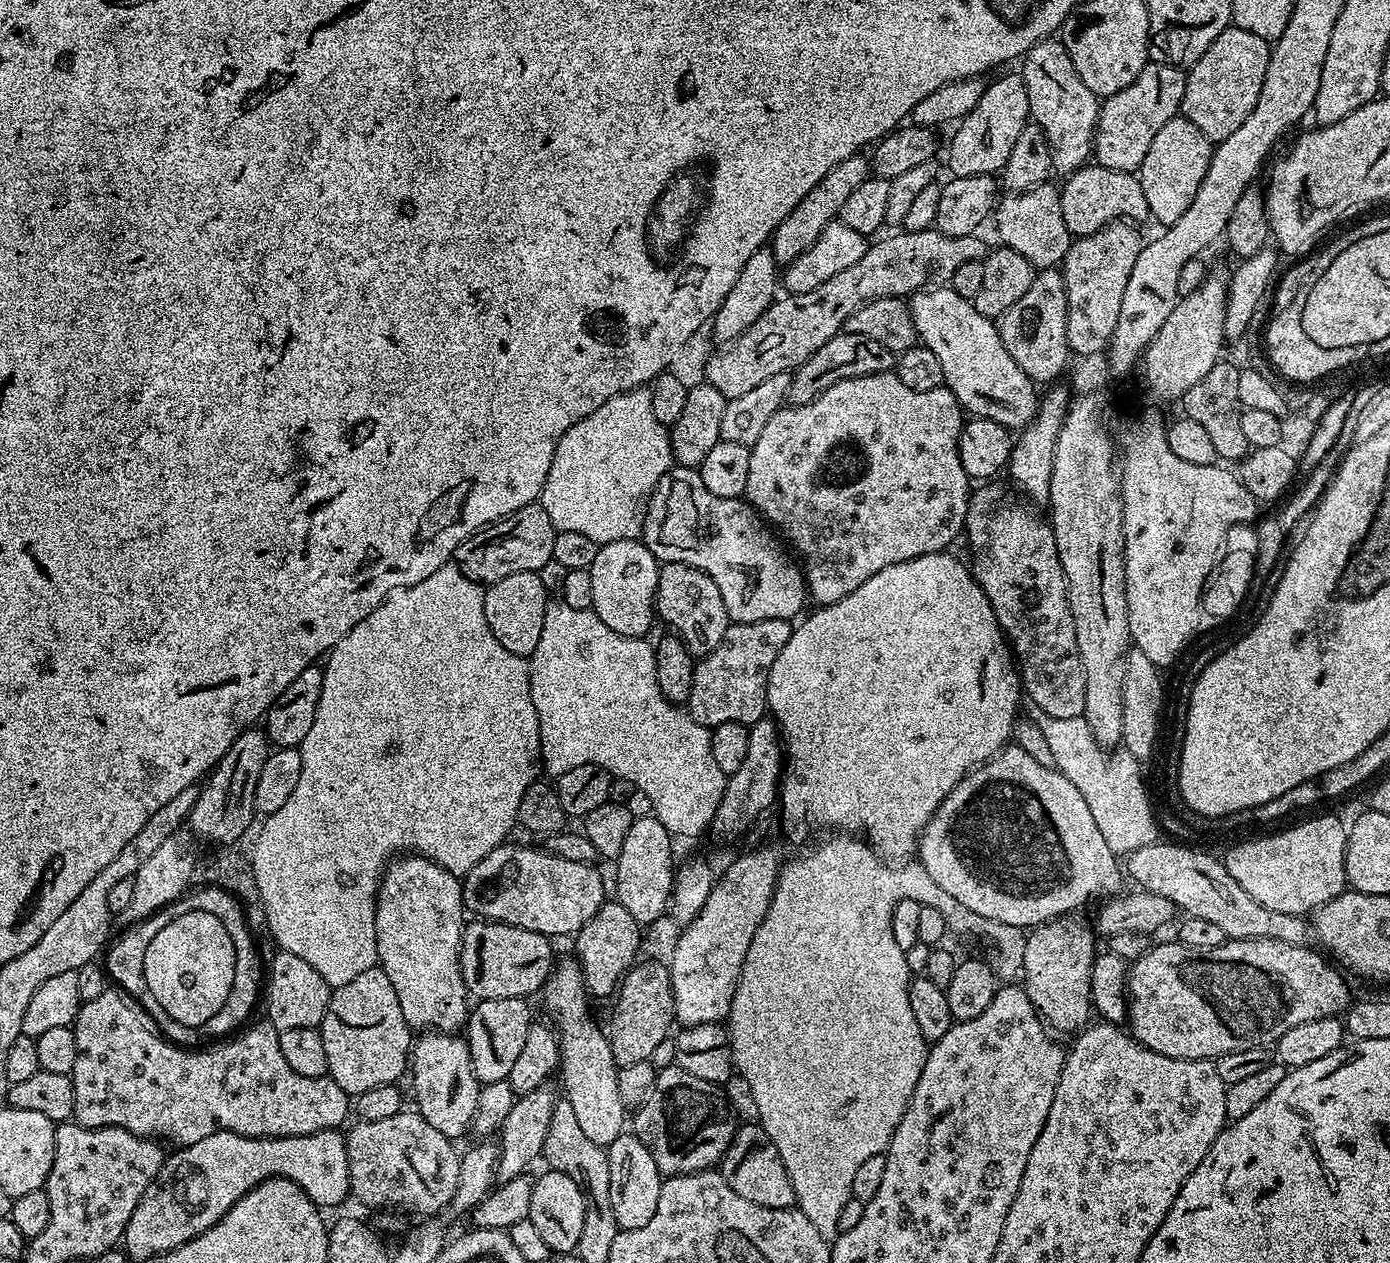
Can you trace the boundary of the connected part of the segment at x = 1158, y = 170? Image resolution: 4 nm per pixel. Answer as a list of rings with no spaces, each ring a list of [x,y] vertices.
[[[1178,114],[1173,120],[1166,122],[1166,126],[1162,126],[1162,130],[1158,130],[1158,134],[1154,134],[1154,142],[1150,142],[1150,150],[1146,150],[1146,158],[1142,158],[1138,169],[1142,194],[1146,194],[1148,214],[1153,221],[1156,219],[1160,223],[1160,226],[1167,226],[1178,222],[1178,218],[1182,218],[1182,214],[1186,214],[1186,210],[1190,210],[1190,202],[1194,202],[1194,194],[1198,194],[1198,186],[1202,182],[1202,178],[1206,178],[1206,170],[1210,166],[1210,158],[1212,157],[1213,151],[1213,141],[1208,140],[1206,134],[1202,134],[1202,130],[1198,130],[1198,126],[1194,126],[1194,122],[1190,122],[1183,114]]]

